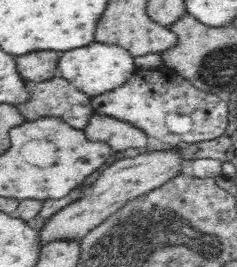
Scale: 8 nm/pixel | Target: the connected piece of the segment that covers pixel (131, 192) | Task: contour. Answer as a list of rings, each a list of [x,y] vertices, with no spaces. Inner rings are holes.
[[[176,147],[168,150],[146,150],[135,157],[120,159],[118,163],[103,169],[100,177],[96,179],[96,183],[88,189],[88,195],[67,205],[49,219],[39,231],[41,243],[46,244],[58,239],[80,241],[89,231],[98,227],[129,201],[146,195],[152,190],[166,185],[168,180],[188,172],[189,165],[190,160],[184,159]]]

